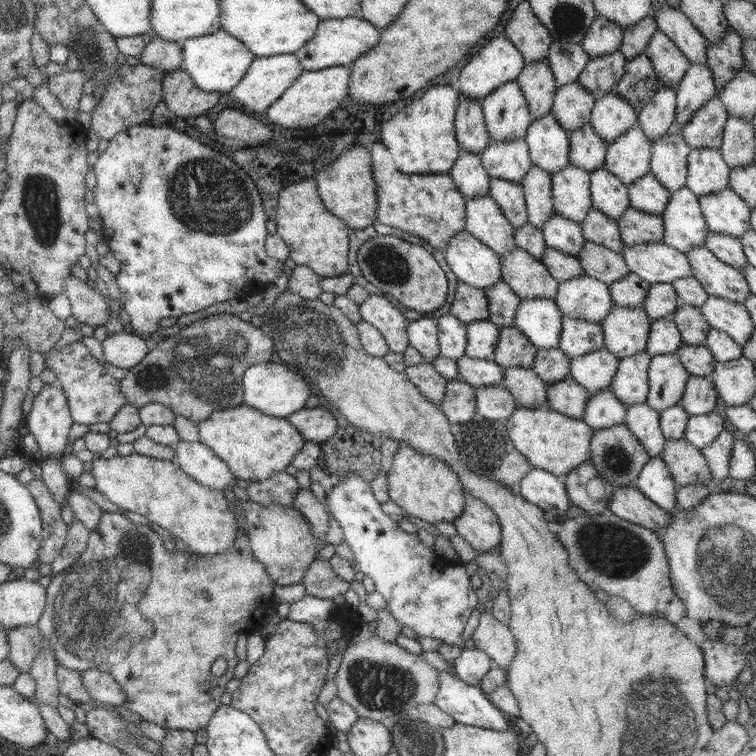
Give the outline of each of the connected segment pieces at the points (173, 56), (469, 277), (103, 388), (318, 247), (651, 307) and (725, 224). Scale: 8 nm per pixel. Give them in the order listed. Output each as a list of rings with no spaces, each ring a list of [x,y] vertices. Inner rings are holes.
[[[160,36],[155,37],[142,49],[140,58],[142,64],[158,68],[165,73],[181,68],[184,62],[182,46]]]
[[[466,230],[450,239],[445,258],[458,281],[468,286],[486,290],[502,279],[498,253]]]
[[[82,341],[68,344],[58,352],[51,349],[43,356],[47,367],[55,372],[57,380],[66,393],[74,423],[88,427],[97,423],[110,423],[115,414],[127,403],[121,391],[120,380],[108,374],[106,368]]]
[[[304,180],[282,189],[275,221],[277,234],[290,247],[290,258],[297,265],[308,266],[320,277],[349,273],[349,240],[353,229],[326,209],[314,180]]]
[[[656,282],[651,284],[647,293],[643,307],[651,321],[666,317],[681,305],[678,293],[671,283]]]
[[[730,186],[716,193],[699,196],[699,202],[710,231],[740,238],[752,228],[751,209]]]

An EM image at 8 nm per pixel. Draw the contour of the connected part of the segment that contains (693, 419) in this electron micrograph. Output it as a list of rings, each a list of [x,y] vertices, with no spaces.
[[[715,410],[708,414],[689,415],[684,439],[702,450],[724,430],[724,420]]]

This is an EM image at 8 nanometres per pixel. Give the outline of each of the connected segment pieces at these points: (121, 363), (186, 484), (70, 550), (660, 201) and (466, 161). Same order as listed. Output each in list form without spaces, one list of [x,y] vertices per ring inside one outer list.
[[[133,332],[109,334],[101,344],[105,360],[118,368],[134,368],[149,353],[146,339]]]
[[[136,452],[110,459],[98,456],[91,470],[96,486],[120,510],[137,512],[172,532],[199,555],[217,555],[232,547],[240,531],[224,491],[214,490],[188,476],[175,460],[160,460]]]
[[[74,518],[74,522],[69,524],[67,533],[66,544],[62,548],[62,552],[50,563],[51,576],[56,576],[72,566],[88,546],[90,530],[78,518]]]
[[[650,171],[644,177],[638,178],[638,181],[630,184],[628,190],[630,206],[656,216],[664,213],[672,193]]]
[[[459,150],[459,158],[455,160],[452,169],[449,171],[449,176],[453,179],[458,190],[467,198],[479,198],[489,194],[491,177],[481,164],[480,154],[473,154],[472,152],[464,152]]]

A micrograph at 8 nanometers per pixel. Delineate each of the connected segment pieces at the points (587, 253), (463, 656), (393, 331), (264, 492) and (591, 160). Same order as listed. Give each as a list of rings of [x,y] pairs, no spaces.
[[[584,241],[577,257],[586,275],[608,285],[631,272],[621,254],[594,242]]]
[[[464,647],[453,666],[457,678],[471,686],[480,686],[482,678],[494,667],[494,663],[486,652]]]
[[[374,294],[359,304],[359,309],[363,320],[382,333],[388,343],[388,350],[403,354],[409,347],[409,321],[402,315],[398,304],[383,294]]]
[[[278,471],[266,480],[250,482],[247,494],[250,501],[261,505],[279,504],[290,507],[294,504],[294,495],[298,489],[296,477],[286,471]]]
[[[590,123],[570,133],[569,163],[591,174],[605,167],[607,144]]]

